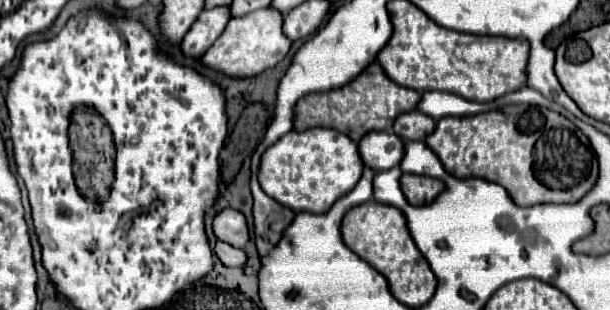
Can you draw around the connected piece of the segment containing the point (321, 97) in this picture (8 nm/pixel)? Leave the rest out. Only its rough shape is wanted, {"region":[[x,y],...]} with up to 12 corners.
{"region":[[371,62],[347,86],[303,96],[297,132],[353,142],[415,110],[419,92]]}

